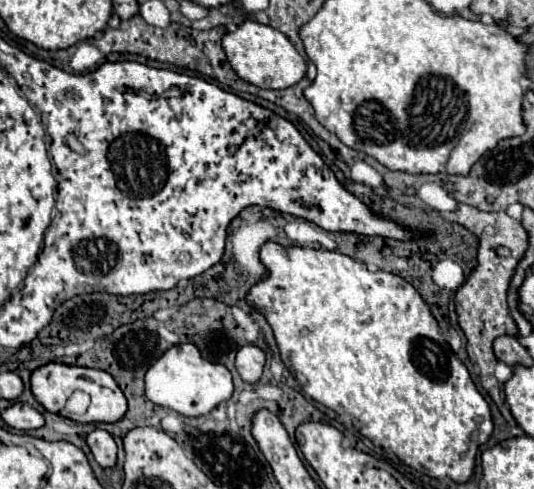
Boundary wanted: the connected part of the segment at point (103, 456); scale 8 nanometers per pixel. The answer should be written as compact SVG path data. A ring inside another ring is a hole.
M93 430L87 436L87 444L101 468L113 468L117 462L117 444L105 430Z

